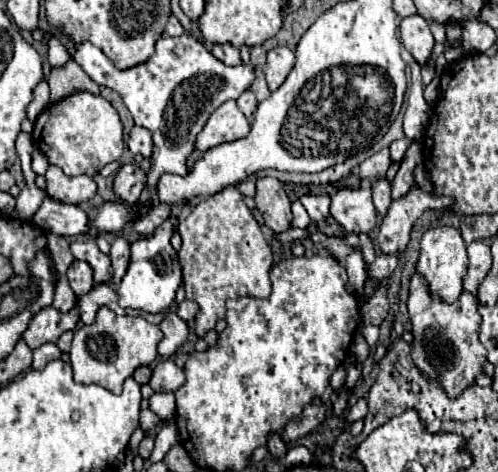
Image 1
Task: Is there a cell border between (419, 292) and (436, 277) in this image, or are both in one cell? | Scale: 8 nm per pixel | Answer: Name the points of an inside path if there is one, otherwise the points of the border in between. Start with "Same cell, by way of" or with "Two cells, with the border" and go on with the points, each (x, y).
Two cells, with the border (416, 272), (424, 276), (430, 287), (430, 292), (437, 299), (441, 299), (441, 301), (447, 303), (455, 302), (462, 295), (463, 291)

